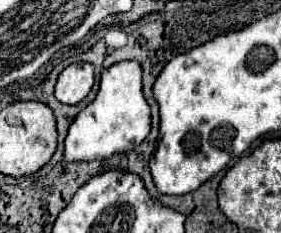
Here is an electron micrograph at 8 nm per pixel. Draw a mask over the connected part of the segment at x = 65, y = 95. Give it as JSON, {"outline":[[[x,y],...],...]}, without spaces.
{"outline":[[[71,64],[59,74],[59,80],[55,84],[55,96],[63,104],[79,104],[91,92],[93,80],[95,74],[91,64]]]}

